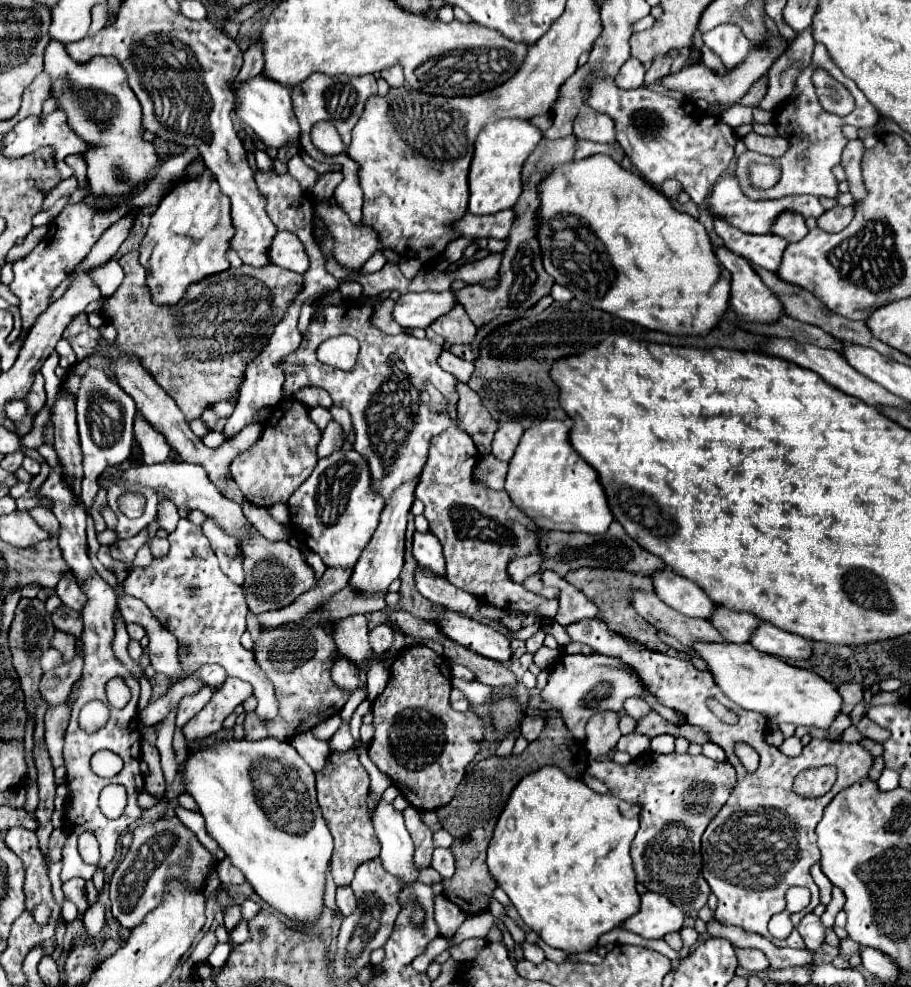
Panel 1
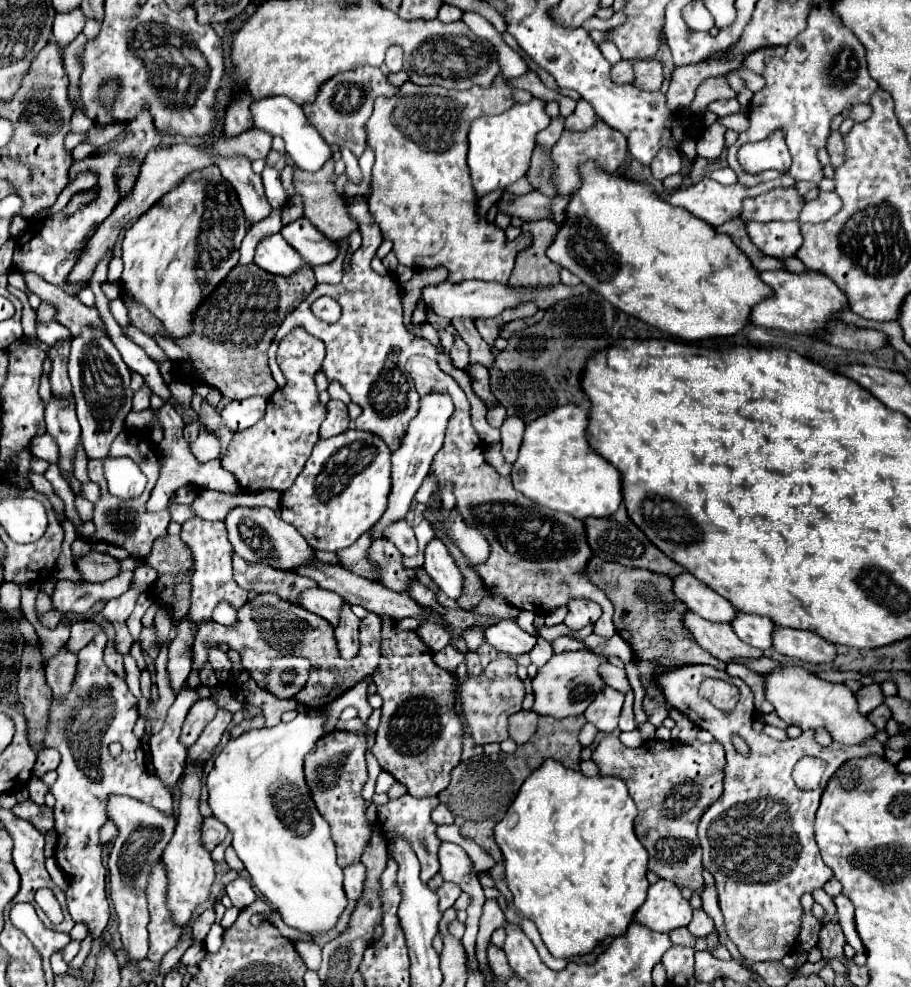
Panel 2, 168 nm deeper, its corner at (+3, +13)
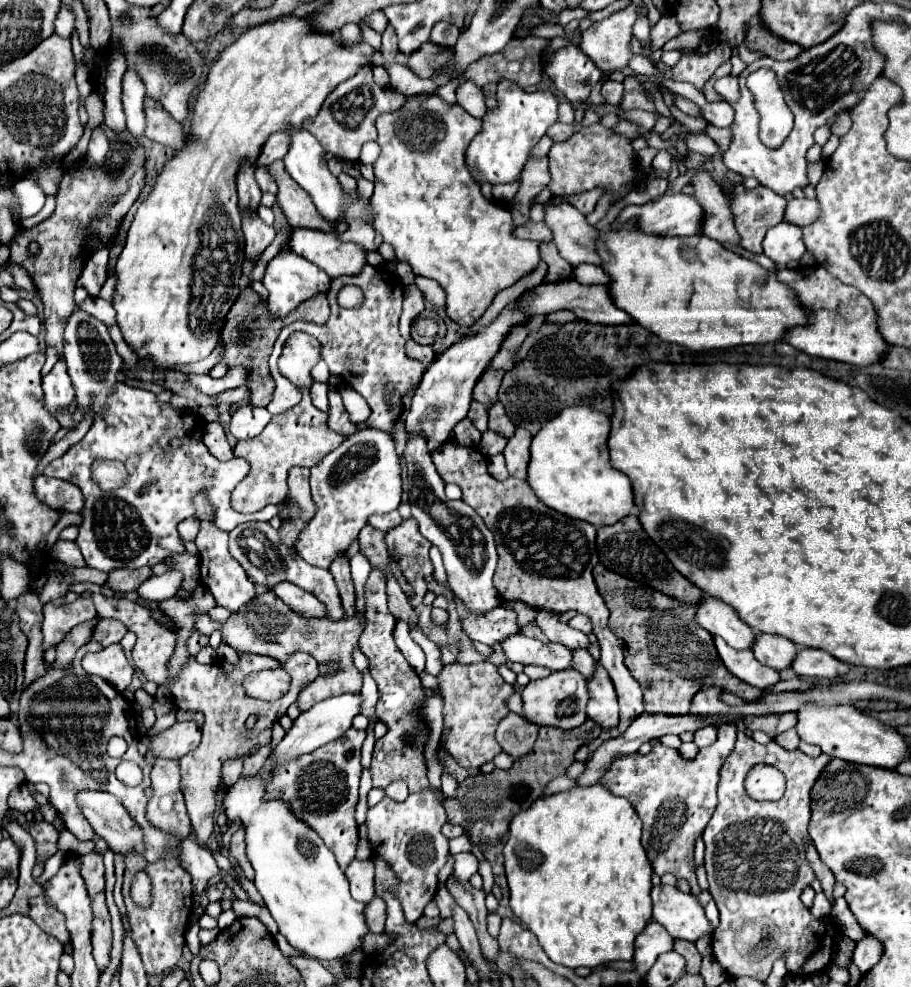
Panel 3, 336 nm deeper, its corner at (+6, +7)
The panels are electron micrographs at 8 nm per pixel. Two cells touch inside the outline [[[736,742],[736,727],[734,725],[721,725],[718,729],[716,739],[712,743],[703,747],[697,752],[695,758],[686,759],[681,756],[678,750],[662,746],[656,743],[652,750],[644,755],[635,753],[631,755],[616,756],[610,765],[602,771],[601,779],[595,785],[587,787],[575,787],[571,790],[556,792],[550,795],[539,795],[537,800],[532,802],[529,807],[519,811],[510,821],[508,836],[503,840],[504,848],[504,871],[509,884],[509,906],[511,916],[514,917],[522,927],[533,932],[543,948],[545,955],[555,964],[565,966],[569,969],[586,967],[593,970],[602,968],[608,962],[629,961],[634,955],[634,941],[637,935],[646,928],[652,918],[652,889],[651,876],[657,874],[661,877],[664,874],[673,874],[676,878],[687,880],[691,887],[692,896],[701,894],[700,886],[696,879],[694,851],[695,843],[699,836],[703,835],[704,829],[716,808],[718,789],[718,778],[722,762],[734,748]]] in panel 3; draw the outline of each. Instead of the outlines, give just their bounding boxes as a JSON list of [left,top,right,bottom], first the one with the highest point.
[[599,725,736,896],[503,783,654,970]]

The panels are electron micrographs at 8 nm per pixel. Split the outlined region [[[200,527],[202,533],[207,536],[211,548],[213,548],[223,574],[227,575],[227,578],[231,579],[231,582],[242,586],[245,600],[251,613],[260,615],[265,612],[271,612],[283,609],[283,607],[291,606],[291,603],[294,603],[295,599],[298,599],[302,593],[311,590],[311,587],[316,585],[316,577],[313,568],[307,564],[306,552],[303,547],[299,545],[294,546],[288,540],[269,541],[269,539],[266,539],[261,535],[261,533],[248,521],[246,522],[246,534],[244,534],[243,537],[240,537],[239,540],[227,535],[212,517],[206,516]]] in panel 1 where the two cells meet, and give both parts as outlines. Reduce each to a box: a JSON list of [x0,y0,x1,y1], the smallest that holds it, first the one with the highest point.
[[200,516,244,586],[238,521,316,615]]

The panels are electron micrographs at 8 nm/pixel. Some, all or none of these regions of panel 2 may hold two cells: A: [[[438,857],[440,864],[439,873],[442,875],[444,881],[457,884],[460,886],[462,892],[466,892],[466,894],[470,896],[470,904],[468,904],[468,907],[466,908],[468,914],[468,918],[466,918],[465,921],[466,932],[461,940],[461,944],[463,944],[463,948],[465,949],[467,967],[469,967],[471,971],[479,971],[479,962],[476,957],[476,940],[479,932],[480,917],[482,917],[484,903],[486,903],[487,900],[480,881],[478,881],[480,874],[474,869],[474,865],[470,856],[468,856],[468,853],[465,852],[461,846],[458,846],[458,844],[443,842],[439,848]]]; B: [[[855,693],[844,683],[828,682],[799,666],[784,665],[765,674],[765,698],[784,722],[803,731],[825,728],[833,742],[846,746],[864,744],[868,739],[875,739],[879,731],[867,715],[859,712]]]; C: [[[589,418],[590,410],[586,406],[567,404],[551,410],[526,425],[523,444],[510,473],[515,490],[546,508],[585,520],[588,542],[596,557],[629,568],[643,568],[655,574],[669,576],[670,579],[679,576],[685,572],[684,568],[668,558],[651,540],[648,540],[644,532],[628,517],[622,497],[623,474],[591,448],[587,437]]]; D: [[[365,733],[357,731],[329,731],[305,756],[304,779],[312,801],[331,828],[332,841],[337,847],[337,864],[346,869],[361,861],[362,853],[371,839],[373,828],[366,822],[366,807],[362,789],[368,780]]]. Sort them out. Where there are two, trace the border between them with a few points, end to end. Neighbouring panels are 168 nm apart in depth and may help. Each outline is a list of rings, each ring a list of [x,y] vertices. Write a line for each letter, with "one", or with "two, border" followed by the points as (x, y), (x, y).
A: one
B: one
C: two, border (622, 505), (606, 517), (590, 516), (584, 519)
D: one

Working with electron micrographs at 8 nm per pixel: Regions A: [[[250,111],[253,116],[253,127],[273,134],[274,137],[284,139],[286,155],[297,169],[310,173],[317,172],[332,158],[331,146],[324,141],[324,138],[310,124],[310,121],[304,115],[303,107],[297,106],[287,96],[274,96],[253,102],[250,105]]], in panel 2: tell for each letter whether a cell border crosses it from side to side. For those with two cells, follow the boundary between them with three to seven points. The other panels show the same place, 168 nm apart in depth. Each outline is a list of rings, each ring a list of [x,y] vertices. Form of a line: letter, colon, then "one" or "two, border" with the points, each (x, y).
A: one

